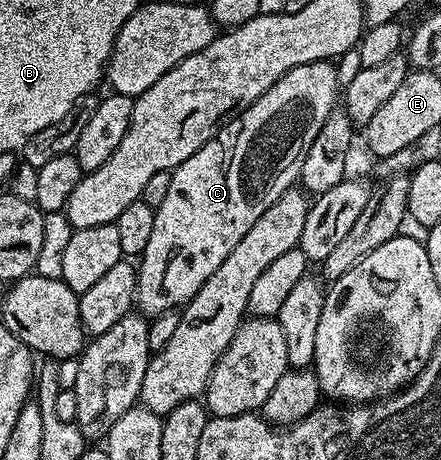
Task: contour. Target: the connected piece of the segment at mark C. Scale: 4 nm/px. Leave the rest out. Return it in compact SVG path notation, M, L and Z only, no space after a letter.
M324 61L309 65L297 65L293 69L289 69L289 73L285 73L285 77L281 77L269 90L261 93L261 97L257 97L257 101L253 101L253 105L249 105L244 111L228 119L209 142L201 145L201 149L197 149L197 153L193 153L193 157L181 161L181 165L177 165L171 172L169 190L165 192L165 201L161 201L161 205L155 208L153 233L149 237L149 245L145 245L143 254L137 263L137 307L144 316L154 317L166 311L186 307L187 302L197 293L197 289L201 289L201 285L205 285L205 281L209 281L209 277L213 277L217 265L221 265L221 261L225 261L225 257L229 257L229 253L233 253L237 241L241 241L241 237L245 237L245 233L249 233L249 229L253 229L257 217L261 217L261 213L265 213L265 209L269 209L269 205L273 205L273 201L277 201L277 197L281 197L299 183L299 174L305 165L305 153L309 153L309 145L313 145L317 133L321 133L321 125L325 125L329 113L336 110L337 100L341 95L341 79L339 83L339 75L335 72L335 66L334 62Z

